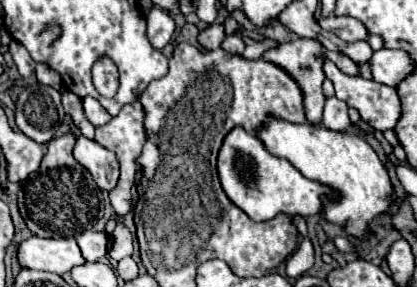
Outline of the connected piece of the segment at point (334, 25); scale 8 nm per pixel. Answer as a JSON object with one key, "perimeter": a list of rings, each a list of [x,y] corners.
{"perimeter":[[[327,16],[323,20],[319,20],[321,28],[337,34],[341,40],[345,42],[355,42],[355,40],[367,40],[369,32],[363,26],[363,22],[359,22],[357,18],[351,16]]]}

